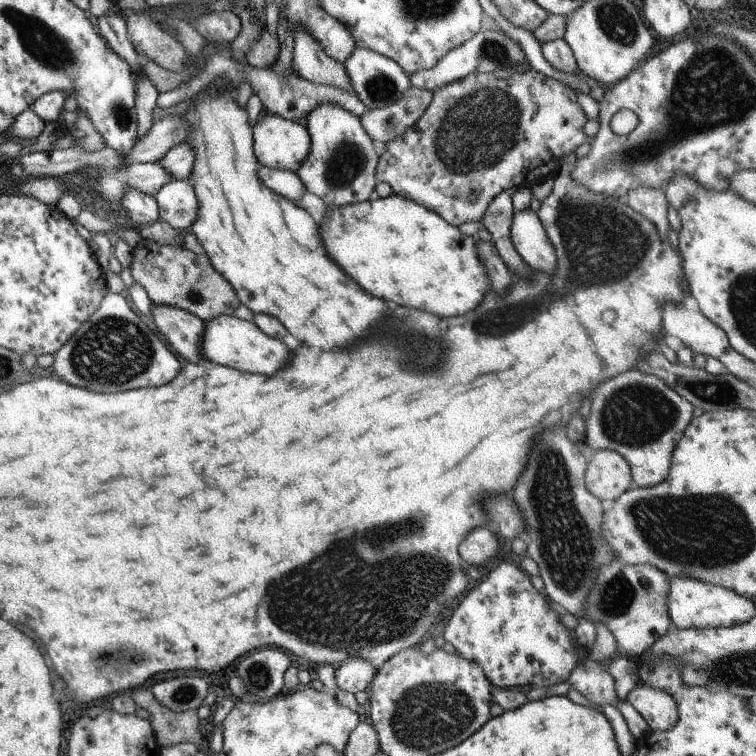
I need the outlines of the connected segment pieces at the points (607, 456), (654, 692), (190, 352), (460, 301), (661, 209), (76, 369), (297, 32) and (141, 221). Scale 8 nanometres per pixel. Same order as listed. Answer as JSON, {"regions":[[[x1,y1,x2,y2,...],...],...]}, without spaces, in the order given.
{"regions":[[[609,449,594,451,584,470,586,489,602,503,619,498,632,487,627,461]],[[641,684,626,696,626,701,645,720,652,734,663,734,678,721,675,699,663,689]],[[152,304,149,318,181,358,194,363,203,361,200,340,205,322,198,316,171,305]],[[391,194,373,201,327,207,319,224,325,254,367,294,431,312,459,316,469,312,490,286,474,250,475,236,462,236,442,216,412,200]],[[637,187,631,189,623,199,635,211,647,217,665,240,667,223,667,201,664,188]],[[108,292,101,299,97,310,75,330,57,352,54,352,50,370,53,370,67,384,87,388,91,392,119,392,119,390,131,390,141,386,167,384,167,380,173,380,180,368,175,354,171,354,167,346,157,338,155,330,151,330,145,321,129,308,124,296]],[[301,28,293,29,292,69,309,82,353,93,344,64,327,56,312,36]],[[127,189,122,191,119,204,128,212,128,218,134,222,134,227,145,226,159,220,158,206,153,196]]]}

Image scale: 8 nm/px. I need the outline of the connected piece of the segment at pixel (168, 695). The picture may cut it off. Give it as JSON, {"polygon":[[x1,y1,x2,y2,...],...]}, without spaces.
{"polygon":[[197,676,153,680,148,687,159,704,176,713,193,711,206,703,207,686]]}

